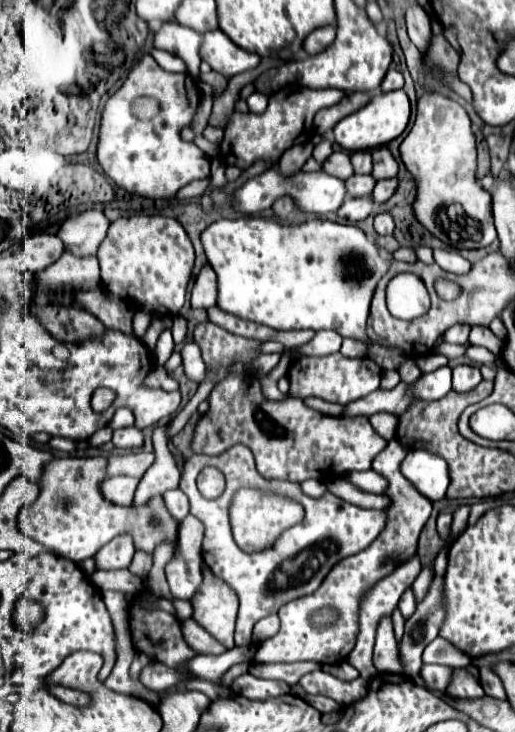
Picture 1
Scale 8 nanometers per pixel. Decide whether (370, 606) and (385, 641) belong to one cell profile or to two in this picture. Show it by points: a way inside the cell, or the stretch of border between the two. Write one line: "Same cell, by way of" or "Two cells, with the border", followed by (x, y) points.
Two cells, with the border (380, 673), (376, 669), (376, 667), (374, 667), (373, 659), (374, 645), (376, 644), (376, 629), (382, 617), (391, 616)

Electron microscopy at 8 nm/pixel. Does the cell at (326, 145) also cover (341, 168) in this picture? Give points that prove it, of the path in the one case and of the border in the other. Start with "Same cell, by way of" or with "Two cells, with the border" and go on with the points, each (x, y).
Two cells, with the border (322, 166), (326, 162), (326, 159), (328, 159), (328, 157), (330, 157), (330, 155), (333, 152)

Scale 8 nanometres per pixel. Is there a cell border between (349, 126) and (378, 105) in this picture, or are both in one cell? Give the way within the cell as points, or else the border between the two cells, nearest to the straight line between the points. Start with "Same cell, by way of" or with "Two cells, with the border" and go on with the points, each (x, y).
Same cell, by way of (354, 130), (378, 119)

